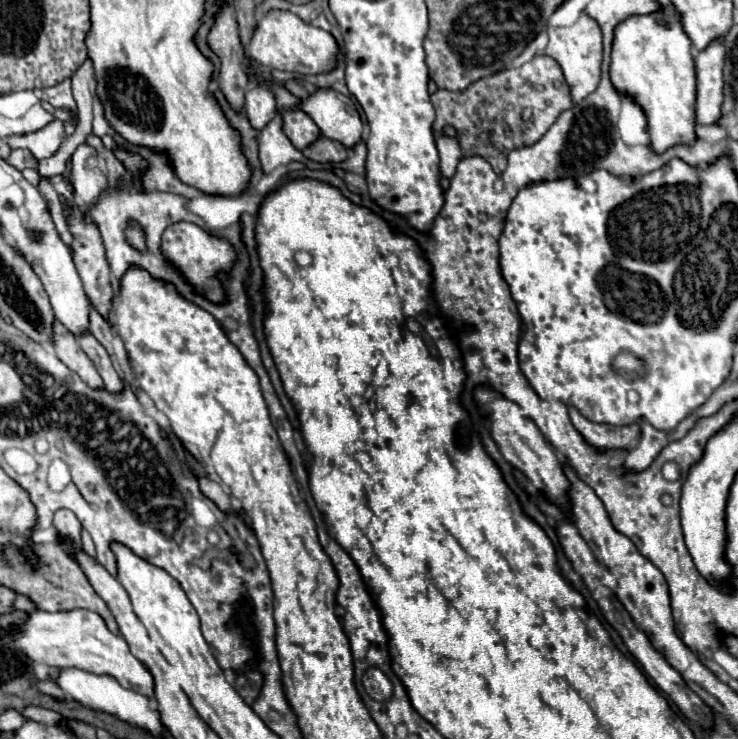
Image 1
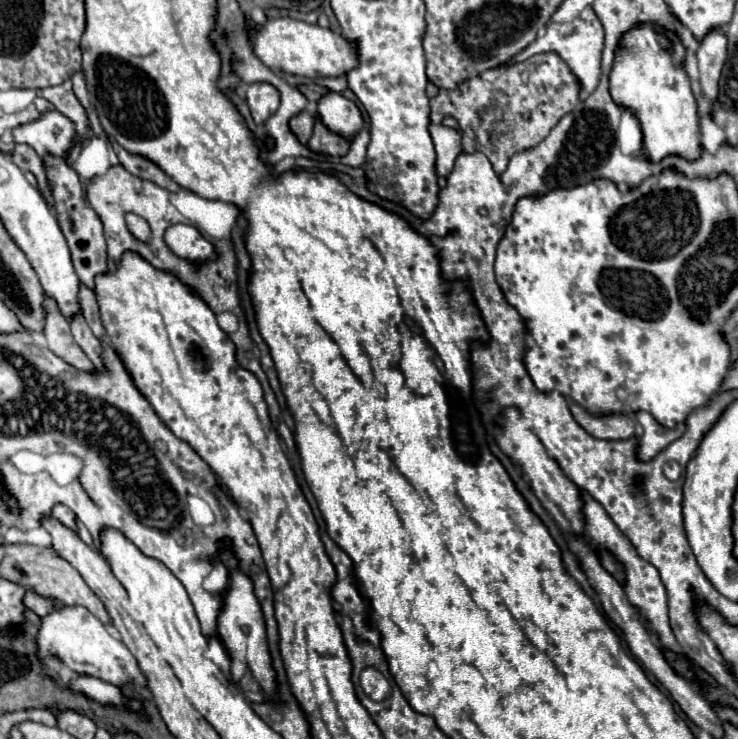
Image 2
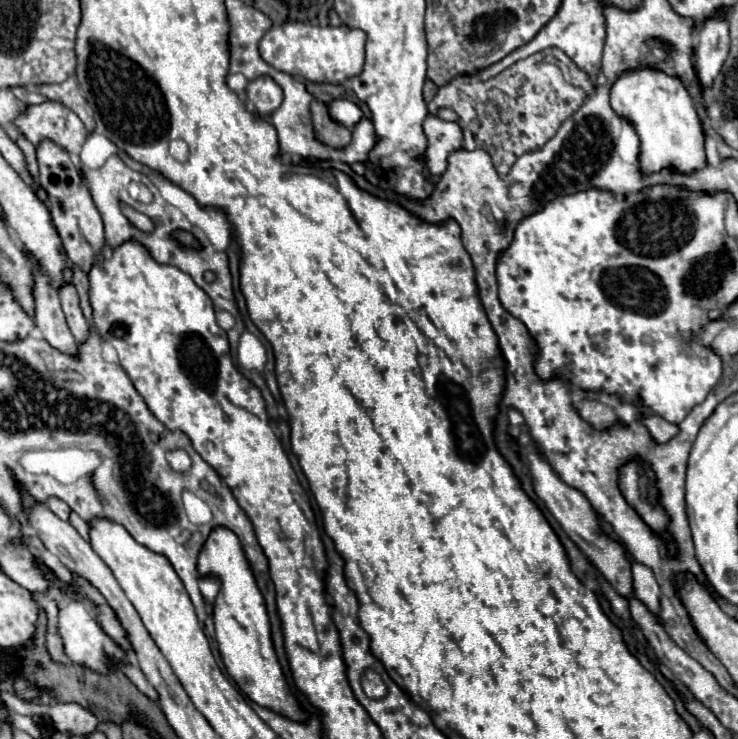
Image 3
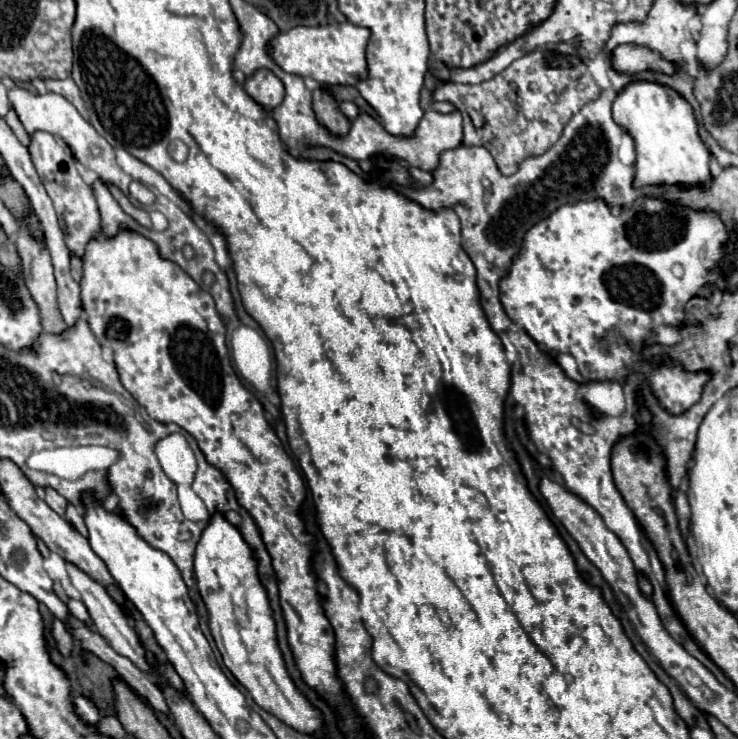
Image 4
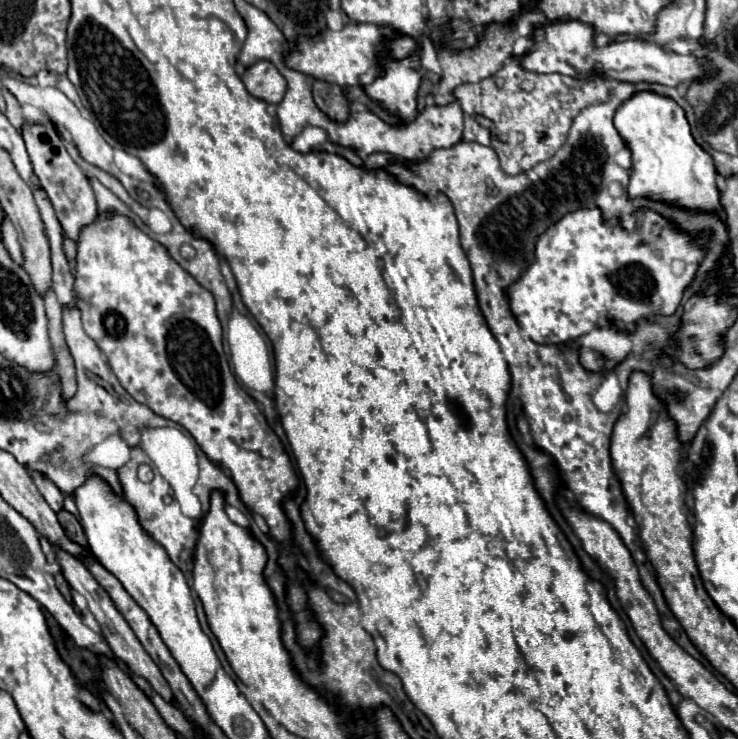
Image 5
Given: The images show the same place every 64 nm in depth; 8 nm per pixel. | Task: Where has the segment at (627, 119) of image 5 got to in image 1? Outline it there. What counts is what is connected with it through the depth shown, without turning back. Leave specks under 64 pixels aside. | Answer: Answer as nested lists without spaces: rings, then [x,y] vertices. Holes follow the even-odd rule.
[[[658,8],[652,14],[644,16],[628,16],[620,22],[614,30],[614,44],[612,44],[612,64],[610,76],[616,90],[634,98],[642,110],[646,112],[650,144],[656,152],[664,152],[672,144],[690,144],[694,140],[694,100],[696,100],[696,76],[694,76],[694,58],[690,52],[690,38],[684,32],[682,20],[676,18],[676,12],[670,8]]]

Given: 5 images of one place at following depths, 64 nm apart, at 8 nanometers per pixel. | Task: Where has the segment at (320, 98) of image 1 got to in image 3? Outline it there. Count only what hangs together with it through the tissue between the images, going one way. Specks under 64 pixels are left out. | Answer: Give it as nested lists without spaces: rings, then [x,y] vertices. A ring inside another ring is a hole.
[[[332,100],[326,106],[328,106],[330,118],[344,128],[352,130],[362,120],[362,110],[350,100]]]

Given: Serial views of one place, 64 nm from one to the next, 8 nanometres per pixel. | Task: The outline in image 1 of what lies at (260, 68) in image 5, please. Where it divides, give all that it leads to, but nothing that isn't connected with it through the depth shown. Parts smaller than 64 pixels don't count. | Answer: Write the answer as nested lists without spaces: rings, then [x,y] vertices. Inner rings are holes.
[[[252,86],[246,92],[246,116],[254,130],[262,130],[276,116],[276,98],[264,86]]]

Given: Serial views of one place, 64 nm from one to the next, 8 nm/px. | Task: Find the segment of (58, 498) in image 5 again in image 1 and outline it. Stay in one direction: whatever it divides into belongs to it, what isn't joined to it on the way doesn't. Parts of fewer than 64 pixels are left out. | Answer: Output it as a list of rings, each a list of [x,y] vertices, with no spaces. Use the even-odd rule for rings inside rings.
[[[58,510],[54,514],[54,524],[52,526],[56,530],[58,546],[74,560],[74,554],[80,552],[80,548],[82,548],[82,540],[80,540],[82,526],[80,526],[78,518],[70,510]]]

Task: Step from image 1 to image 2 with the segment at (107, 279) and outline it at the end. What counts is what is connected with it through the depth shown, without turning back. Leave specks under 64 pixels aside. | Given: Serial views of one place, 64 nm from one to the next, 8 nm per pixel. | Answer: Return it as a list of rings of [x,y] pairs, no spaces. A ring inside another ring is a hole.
[[[44,156],[44,170],[48,176],[48,182],[52,184],[54,190],[54,200],[56,200],[56,210],[58,210],[58,224],[66,236],[68,248],[72,252],[72,262],[74,262],[74,270],[80,278],[80,282],[94,290],[96,284],[96,276],[106,274],[108,272],[108,256],[106,256],[106,242],[104,242],[104,234],[102,234],[102,222],[96,216],[96,212],[92,212],[92,208],[88,208],[88,202],[84,198],[84,190],[80,186],[78,174],[74,168],[70,168],[66,164],[64,158],[58,156]]]

